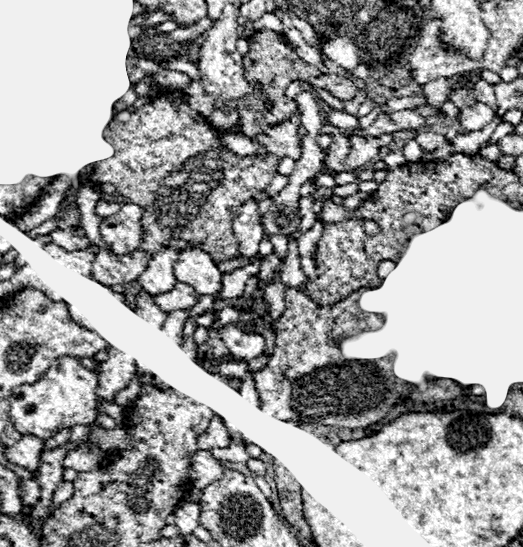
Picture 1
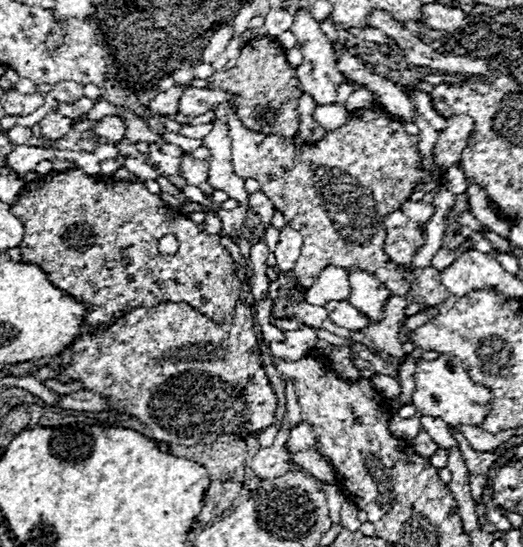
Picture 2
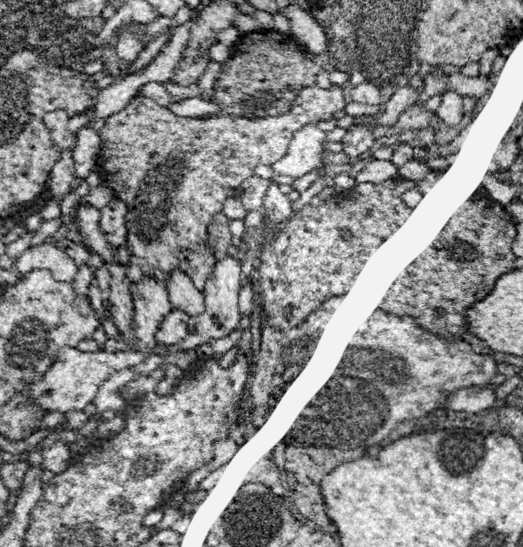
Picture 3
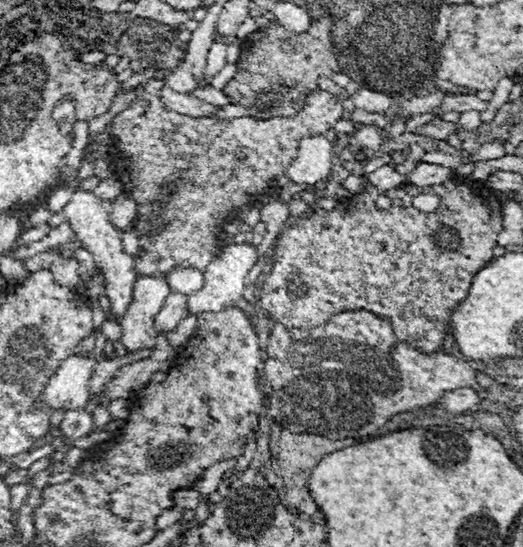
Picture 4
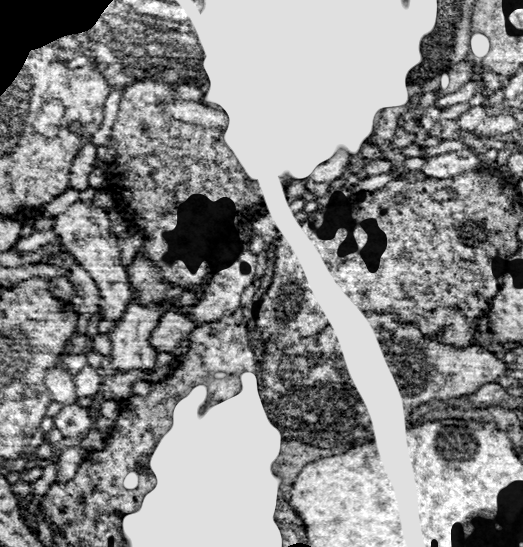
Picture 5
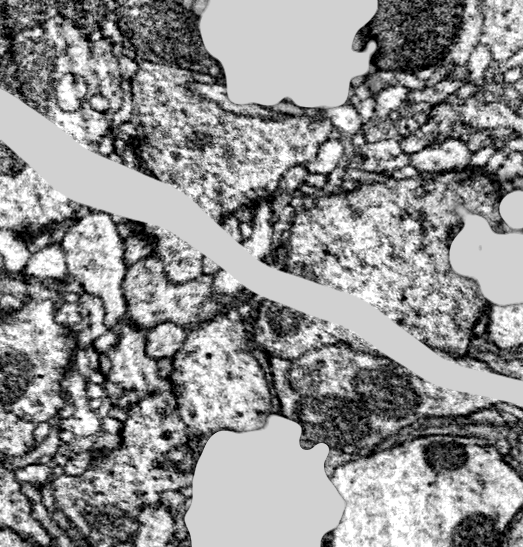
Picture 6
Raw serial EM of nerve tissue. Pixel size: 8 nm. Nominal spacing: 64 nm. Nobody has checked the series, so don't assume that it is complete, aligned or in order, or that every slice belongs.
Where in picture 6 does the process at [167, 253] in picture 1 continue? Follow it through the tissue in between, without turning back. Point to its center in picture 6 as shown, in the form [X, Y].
[132, 370]

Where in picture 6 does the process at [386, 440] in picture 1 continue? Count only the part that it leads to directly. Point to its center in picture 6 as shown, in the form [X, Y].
[427, 513]

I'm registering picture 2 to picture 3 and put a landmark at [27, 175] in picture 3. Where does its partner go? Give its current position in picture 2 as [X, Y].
[486, 176]

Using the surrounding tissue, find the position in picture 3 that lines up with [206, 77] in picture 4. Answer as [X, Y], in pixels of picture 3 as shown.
[192, 71]

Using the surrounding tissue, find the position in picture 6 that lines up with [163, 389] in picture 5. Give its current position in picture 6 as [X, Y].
[164, 389]

